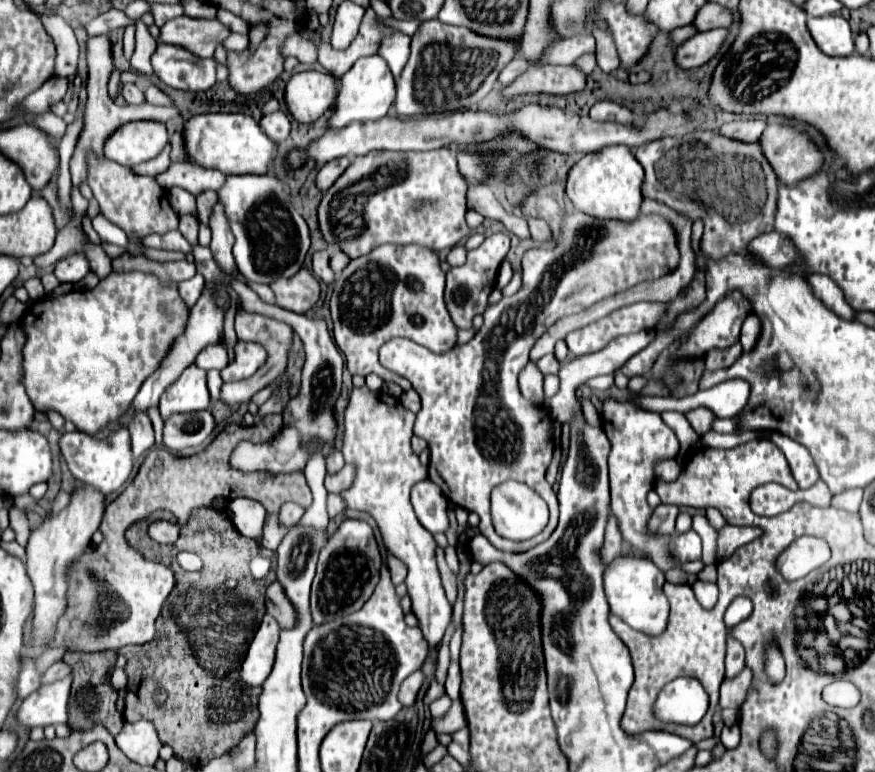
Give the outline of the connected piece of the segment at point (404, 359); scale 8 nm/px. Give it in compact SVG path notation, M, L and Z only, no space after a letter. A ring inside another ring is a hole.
M573 212L573 214L567 214L563 220L559 244L555 244L553 248L533 248L525 252L521 290L515 296L503 298L499 304L489 306L485 310L483 314L485 324L473 336L473 340L469 340L463 346L455 346L447 354L433 354L425 346L419 346L407 338L391 338L389 342L381 346L379 350L381 364L389 368L391 372L407 378L417 390L417 394L421 396L421 410L417 412L415 434L425 438L431 450L429 480L435 482L453 504L465 510L477 512L481 518L479 522L481 534L487 536L487 540L493 542L493 546L497 546L499 550L525 552L545 542L555 530L557 516L559 516L557 496L551 484L545 480L545 472L553 458L553 434L551 434L553 418L549 418L549 412L543 406L533 406L533 402L525 400L517 386L517 376L523 370L523 366L529 362L529 350L533 348L535 340L553 322L557 322L557 318L577 314L585 310L587 306L593 306L601 298L627 290L629 286L635 286L637 282L669 274L677 268L677 264L679 264L677 238L673 234L673 228L665 224L663 218L639 216L633 222L619 222L619 220L597 222L583 212ZM505 480L525 482L527 486L537 490L537 494L549 506L549 512L551 512L549 528L527 542L513 542L513 540L501 538L493 530L491 514L489 514L489 494L497 484Z

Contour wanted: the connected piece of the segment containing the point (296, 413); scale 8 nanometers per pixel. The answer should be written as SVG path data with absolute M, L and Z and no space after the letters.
M173 230L173 232L167 232L163 236L147 236L143 240L143 244L147 248L165 248L165 250L181 250L181 252L193 252L195 256L195 266L197 266L197 272L205 278L205 282L219 282L219 284L227 284L231 286L241 302L243 302L243 308L249 310L249 312L261 312L263 316L269 316L269 318L275 318L275 320L281 320L281 322L287 322L289 326L293 326L293 330L299 334L303 346L305 346L305 364L303 364L303 372L301 372L301 388L299 388L299 394L293 396L289 400L289 406L285 406L283 410L283 426L279 430L279 434L271 440L271 442L263 442L263 444L253 444L253 442L239 442L235 446L235 450L231 452L231 458L229 458L229 466L233 470L241 470L241 472L271 472L271 474L291 474L291 472L299 472L305 468L307 464L307 450L309 448L319 448L319 452L323 454L323 458L327 458L333 450L333 440L335 440L335 434L337 434L337 420L335 420L335 414L333 414L333 408L335 408L335 402L341 394L341 370L343 370L343 356L339 352L339 348L335 346L333 338L329 336L327 332L327 326L323 320L319 318L309 318L305 314L295 314L295 312L289 312L285 308L279 308L275 304L265 304L247 284L235 280L233 276L225 274L217 260L213 258L211 250L205 248L205 246L189 246L189 242L181 236L179 230Z

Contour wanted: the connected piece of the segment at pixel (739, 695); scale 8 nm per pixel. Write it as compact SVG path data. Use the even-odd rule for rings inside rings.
M743 668L739 676L735 676L733 680L723 680L721 684L721 700L719 706L721 708L741 708L741 702L747 696L747 690L751 686L751 670Z

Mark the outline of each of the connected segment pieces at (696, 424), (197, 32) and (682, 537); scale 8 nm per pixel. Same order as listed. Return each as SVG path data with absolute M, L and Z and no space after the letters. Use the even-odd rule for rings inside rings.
M701 406L701 408L689 410L685 416L687 416L689 424L693 426L693 430L695 430L699 436L711 432L711 422L713 422L715 414L713 414L709 408L703 408L703 406Z
M189 16L173 18L161 26L157 42L185 46L197 58L213 58L219 42L229 36L229 30L217 20L195 20Z
M695 530L677 534L671 538L671 554L677 560L677 564L685 564L691 560L701 558L701 538Z

